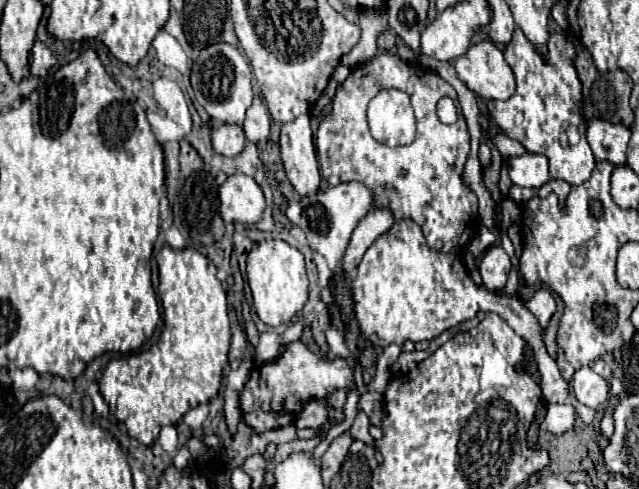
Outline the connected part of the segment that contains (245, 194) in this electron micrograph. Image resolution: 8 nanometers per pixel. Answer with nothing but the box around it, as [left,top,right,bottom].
[218,174,264,224]

